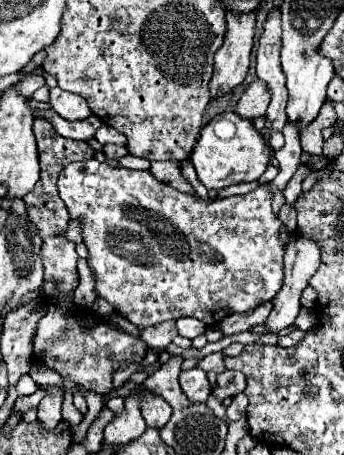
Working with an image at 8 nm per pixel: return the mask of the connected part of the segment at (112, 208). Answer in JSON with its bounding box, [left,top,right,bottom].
[59,123,303,329]

